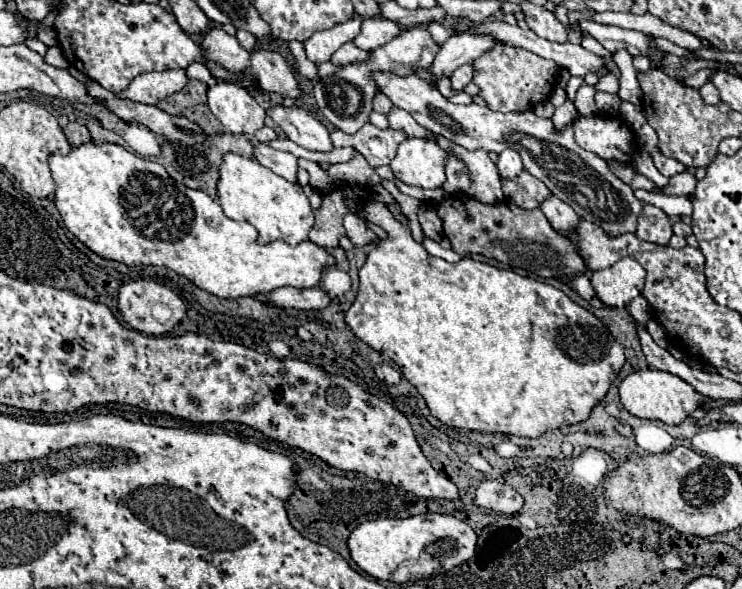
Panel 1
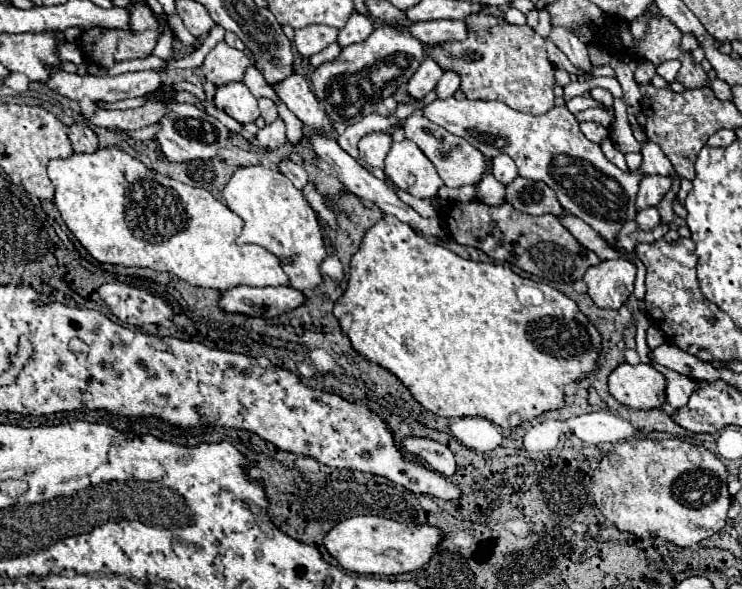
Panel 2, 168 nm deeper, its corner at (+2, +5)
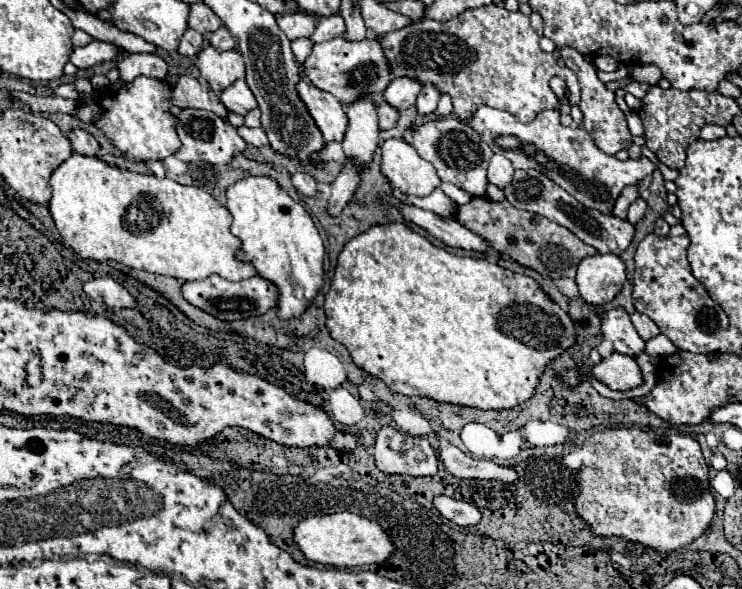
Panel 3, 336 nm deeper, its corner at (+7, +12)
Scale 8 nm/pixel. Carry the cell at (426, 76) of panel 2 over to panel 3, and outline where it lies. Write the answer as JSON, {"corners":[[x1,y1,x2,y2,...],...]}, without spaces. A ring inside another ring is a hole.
{"corners":[[394,78,388,88,382,92,382,98,396,110,406,110,406,108,412,108,414,102,416,102,416,96,420,92,420,84,412,78]]}

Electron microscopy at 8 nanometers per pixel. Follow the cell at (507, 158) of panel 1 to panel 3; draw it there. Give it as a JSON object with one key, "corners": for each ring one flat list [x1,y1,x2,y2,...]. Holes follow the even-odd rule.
{"corners":[[494,154,488,166,488,182,496,184,498,188,506,188,512,180,512,174,514,174,514,168,510,160,502,154]]}

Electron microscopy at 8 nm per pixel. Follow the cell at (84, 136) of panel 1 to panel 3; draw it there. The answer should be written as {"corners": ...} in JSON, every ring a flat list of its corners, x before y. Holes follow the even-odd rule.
{"corners":[[72,130,70,142,72,142,72,148,74,148,78,154,96,156,96,154,100,152,100,146,98,146,98,142,94,140,94,136,88,134,88,132,84,132,84,130]]}

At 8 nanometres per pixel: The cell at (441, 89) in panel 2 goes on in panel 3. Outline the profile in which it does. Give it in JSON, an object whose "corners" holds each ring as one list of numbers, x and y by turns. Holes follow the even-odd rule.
{"corners":[[424,86,416,98,416,110,418,114,432,114,436,110,436,104,440,100,440,92,434,86]]}

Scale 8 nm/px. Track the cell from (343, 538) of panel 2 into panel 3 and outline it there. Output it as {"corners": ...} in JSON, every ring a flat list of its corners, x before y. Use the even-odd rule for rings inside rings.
{"corners":[[338,512,338,514,328,514,328,516,308,516,300,520,300,524,296,524,292,542,298,546,298,550,308,560,324,564,324,566,336,566,336,568,382,564,394,552,392,540,374,520,362,518,352,512]]}

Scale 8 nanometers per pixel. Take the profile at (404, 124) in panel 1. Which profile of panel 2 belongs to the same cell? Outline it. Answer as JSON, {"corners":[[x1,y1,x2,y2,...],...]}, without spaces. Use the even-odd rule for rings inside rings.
{"corners":[[413,113,403,121,403,131,405,137,415,141,417,147,429,157,429,161,435,165,439,177,443,179,443,183,447,187,463,187,463,185,477,185,483,177,483,169,485,169,485,157,481,151,477,151,475,147,471,147,465,139,451,135,449,131,441,129,439,125,431,123,427,117,423,117,421,113]]}

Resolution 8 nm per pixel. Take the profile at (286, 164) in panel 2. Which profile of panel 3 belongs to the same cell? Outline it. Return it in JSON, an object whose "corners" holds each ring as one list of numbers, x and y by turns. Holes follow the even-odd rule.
{"corners":[[296,172,296,174,292,176,292,184,294,184,294,188,296,188,302,196,308,196,308,198,314,198,314,196,316,196,316,180,314,180,310,174]]}

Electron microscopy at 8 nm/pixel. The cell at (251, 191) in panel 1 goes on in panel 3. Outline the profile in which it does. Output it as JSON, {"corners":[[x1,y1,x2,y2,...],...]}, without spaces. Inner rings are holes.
{"corners":[[264,176,238,180,226,190,226,196,226,208,234,218,232,234,242,240,236,258,252,264,258,276,270,280,278,288,278,318,290,320,302,316,324,284,324,244,310,214,292,200,276,180]]}

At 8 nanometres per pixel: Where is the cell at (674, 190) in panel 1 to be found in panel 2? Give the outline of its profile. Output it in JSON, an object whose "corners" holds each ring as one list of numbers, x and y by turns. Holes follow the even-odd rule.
{"corners":[[643,175,639,183,639,195,637,195,637,209,647,209,657,205,663,195,671,189,673,179,665,175]]}

